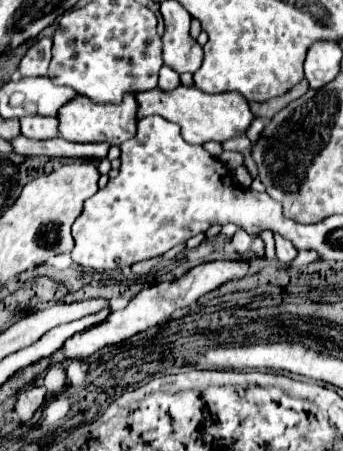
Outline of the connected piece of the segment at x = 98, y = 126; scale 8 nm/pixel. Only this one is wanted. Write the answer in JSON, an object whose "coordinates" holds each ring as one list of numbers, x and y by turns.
{"coordinates":[[128,94,128,98,124,98,124,102,120,106,112,106,112,104,96,104,90,98,74,98,72,102,68,102,68,106,64,106,64,110,60,110,58,118,60,118,60,136,68,142,108,142,110,146,120,146,122,142,130,140,136,136,136,118,138,112,138,102,132,94]]}

